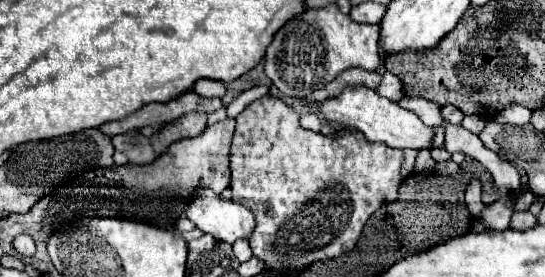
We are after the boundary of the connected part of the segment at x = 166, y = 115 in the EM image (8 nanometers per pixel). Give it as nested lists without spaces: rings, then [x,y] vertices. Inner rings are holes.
[[[188,91],[168,103],[150,103],[146,107],[142,107],[140,111],[136,111],[134,115],[122,119],[122,121],[112,121],[112,123],[104,123],[100,129],[102,133],[114,137],[118,133],[126,133],[130,129],[142,129],[146,125],[154,125],[154,123],[170,123],[180,119],[186,113],[192,111],[200,111],[200,113],[212,113],[218,111],[222,107],[222,101],[218,97],[206,99],[196,95],[194,91]]]

